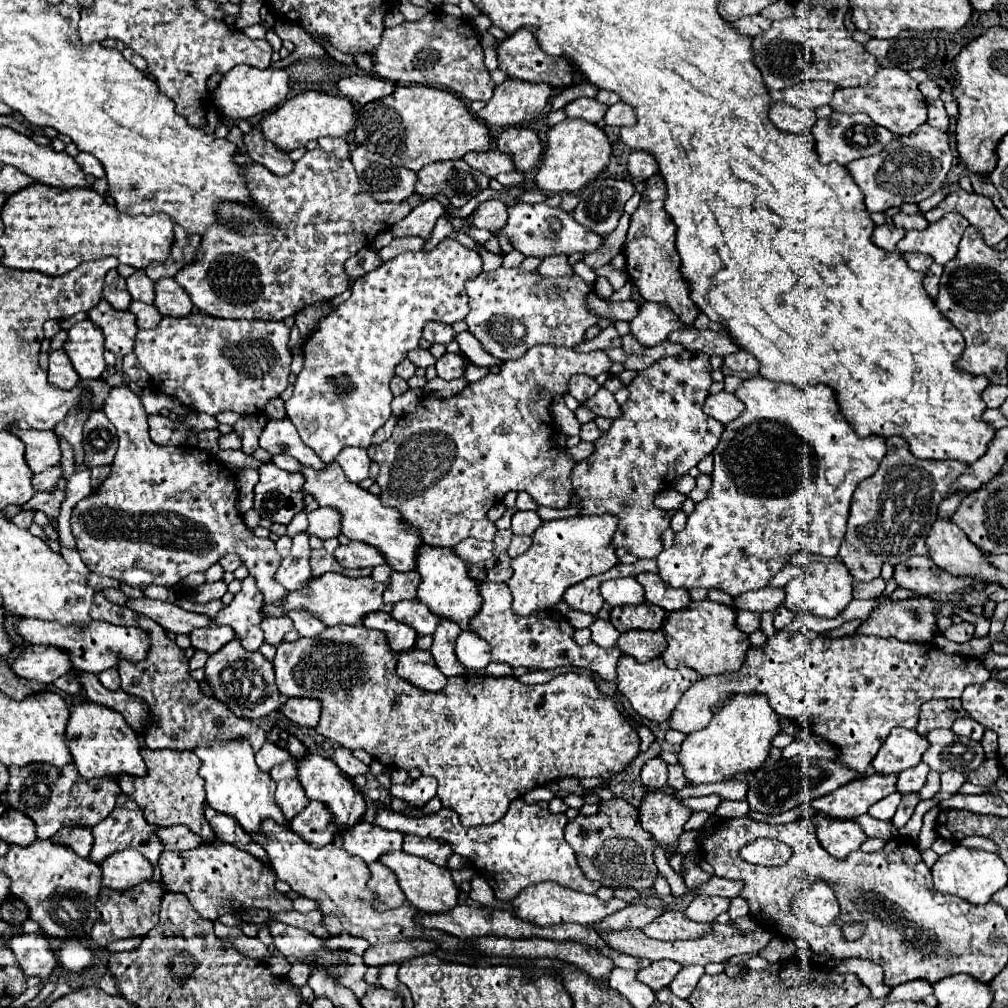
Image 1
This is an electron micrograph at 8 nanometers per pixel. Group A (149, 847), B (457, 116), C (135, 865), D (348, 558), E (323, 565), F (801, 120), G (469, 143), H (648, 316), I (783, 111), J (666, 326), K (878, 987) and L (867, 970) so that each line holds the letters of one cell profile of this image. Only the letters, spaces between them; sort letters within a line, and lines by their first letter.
A
B G
C
D
E
F I
H J
K L

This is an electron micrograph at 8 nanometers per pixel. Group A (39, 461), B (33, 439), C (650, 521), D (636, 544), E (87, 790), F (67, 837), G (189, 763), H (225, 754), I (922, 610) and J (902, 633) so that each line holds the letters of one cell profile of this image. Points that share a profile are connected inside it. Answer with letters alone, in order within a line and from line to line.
A B
C D
E
F
G
H
I J

